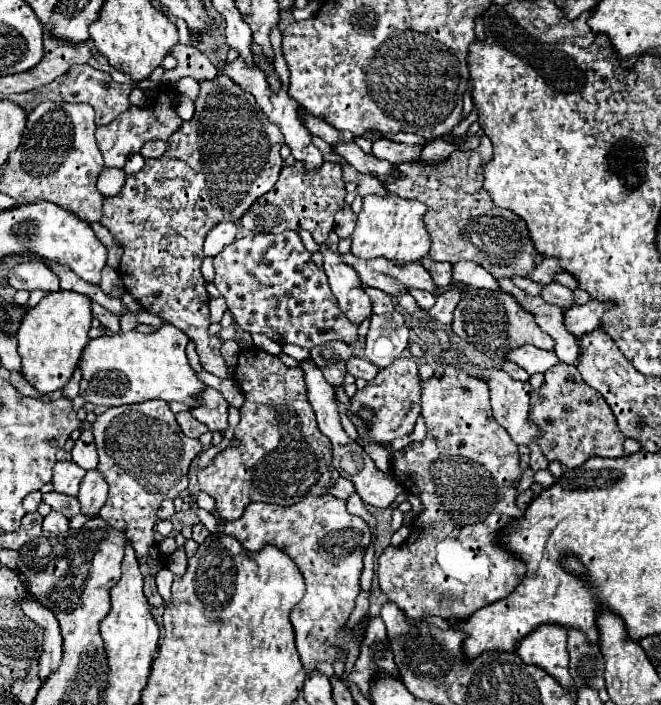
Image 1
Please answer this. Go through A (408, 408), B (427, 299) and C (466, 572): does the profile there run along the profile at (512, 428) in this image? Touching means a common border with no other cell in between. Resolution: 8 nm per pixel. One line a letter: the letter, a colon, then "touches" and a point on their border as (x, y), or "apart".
A: apart
B: apart
C: touches (493, 416)

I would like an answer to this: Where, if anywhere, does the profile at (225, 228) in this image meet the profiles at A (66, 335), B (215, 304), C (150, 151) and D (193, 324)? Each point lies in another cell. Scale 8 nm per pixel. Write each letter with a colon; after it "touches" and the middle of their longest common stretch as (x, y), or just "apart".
A: apart
B: apart
C: apart
D: touches (210, 229)

